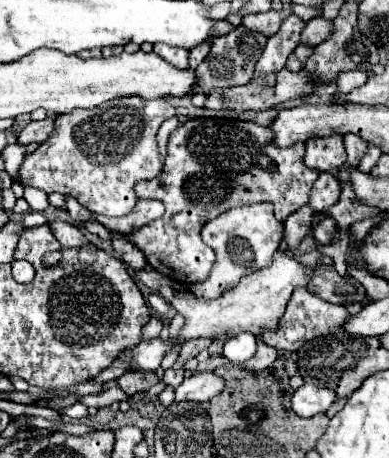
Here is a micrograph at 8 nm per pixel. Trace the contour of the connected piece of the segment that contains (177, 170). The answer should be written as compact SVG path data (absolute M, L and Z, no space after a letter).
M192 119L186 125L180 125L170 135L168 157L162 173L154 179L140 181L136 187L138 199L158 199L164 203L166 213L160 219L144 225L140 231L126 235L146 255L146 261L158 273L184 285L204 281L214 265L214 251L202 241L200 231L206 221L214 219L216 215L232 207L266 201L274 205L276 219L284 221L288 215L292 215L296 209L300 209L310 201L310 189L320 173L308 169L302 163L304 143L296 143L294 147L274 147L270 145L270 139L274 139L274 135L270 135L270 127L262 127L250 121L236 121L236 119Z

